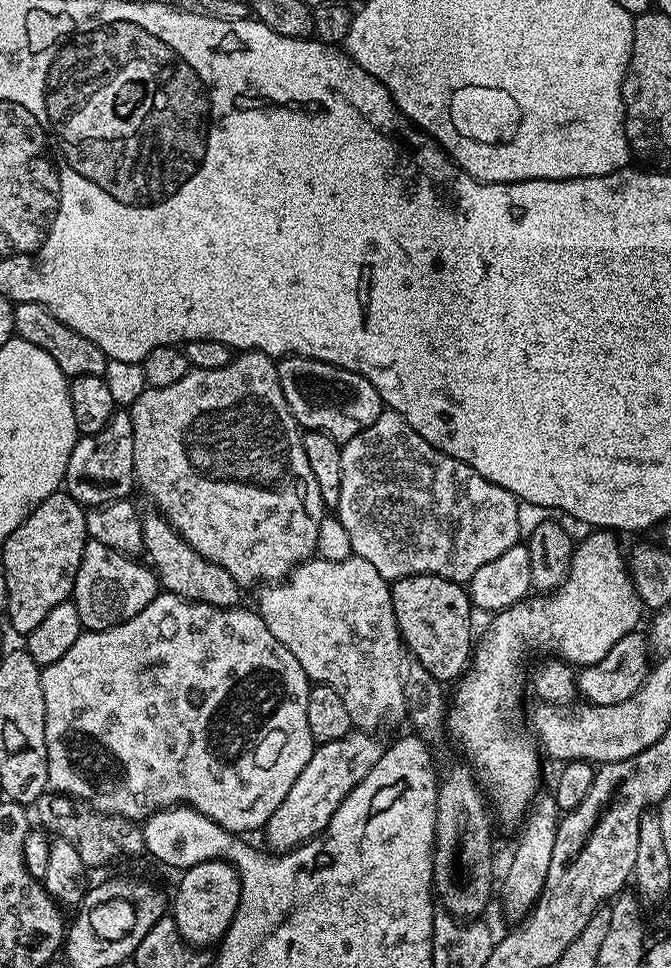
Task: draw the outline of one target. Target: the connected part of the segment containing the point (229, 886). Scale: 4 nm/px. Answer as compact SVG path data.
M227 859L204 860L193 868L183 869L180 889L170 900L170 915L186 943L193 946L215 945L223 941L230 922L240 909L240 874Z

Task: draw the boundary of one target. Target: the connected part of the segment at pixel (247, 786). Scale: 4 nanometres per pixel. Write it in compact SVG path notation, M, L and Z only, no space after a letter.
M161 591L150 606L134 614L134 618L106 630L81 632L78 642L66 650L63 658L43 665L40 681L42 698L46 698L46 754L51 791L83 800L100 812L125 816L137 822L147 820L161 808L187 806L206 814L206 818L218 822L218 826L225 828L229 834L263 829L270 814L282 806L282 798L290 794L290 786L298 782L298 774L306 770L306 762L310 762L312 757L314 741L306 718L310 681L306 670L298 666L298 658L294 658L294 654L290 654L290 650L286 650L274 634L270 634L259 611L252 609L251 612L244 607L215 608L209 604L193 604L172 592Z

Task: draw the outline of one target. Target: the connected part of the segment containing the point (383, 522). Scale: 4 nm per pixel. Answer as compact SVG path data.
M391 410L381 412L366 430L343 441L340 457L342 494L338 519L342 526L346 526L346 534L350 534L353 553L366 558L384 580L395 582L407 576L441 576L464 586L480 567L486 566L486 562L521 543L518 526L521 501L516 495L490 482L466 466L466 462L430 446L430 442L402 418L402 414Z

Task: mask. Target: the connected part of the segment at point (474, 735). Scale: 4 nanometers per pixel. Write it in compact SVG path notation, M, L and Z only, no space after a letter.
M592 530L587 533L589 536L585 538L584 541L577 543L575 545L574 551L572 553L572 565L568 571L568 577L562 582L562 586L554 592L547 594L532 594L529 595L528 599L520 600L514 606L509 608L503 608L502 611L495 613L491 617L492 620L488 624L488 629L484 632L484 637L479 637L478 643L475 645L474 651L470 657L470 667L465 671L464 675L460 677L458 683L455 685L456 693L451 693L450 703L446 708L446 728L456 740L460 740L460 744L464 747L464 752L468 757L466 757L467 763L471 765L473 769L478 773L479 779L482 781L484 779L483 787L486 789L488 787L487 795L490 797L492 795L492 800L496 803L496 812L500 815L500 820L504 824L513 824L513 826L519 825L523 821L524 817L527 816L529 808L532 807L533 800L536 799L538 791L540 789L540 760L542 761L541 753L538 751L537 745L533 743L531 739L528 740L524 736L518 736L512 729L508 728L504 716L506 710L512 700L512 698L519 694L520 692L520 683L525 683L526 672L524 676L524 659L527 658L530 650L536 652L548 652L551 653L553 657L559 658L564 661L565 664L570 664L573 666L583 666L586 664L593 664L598 662L602 658L606 658L606 654L614 646L614 642L618 642L626 634L637 631L638 625L636 624L640 620L640 612L642 613L642 605L638 594L634 590L632 585L632 578L628 575L628 562L626 559L625 549L622 547L620 549L620 544L618 541L617 533L609 532L607 530Z

